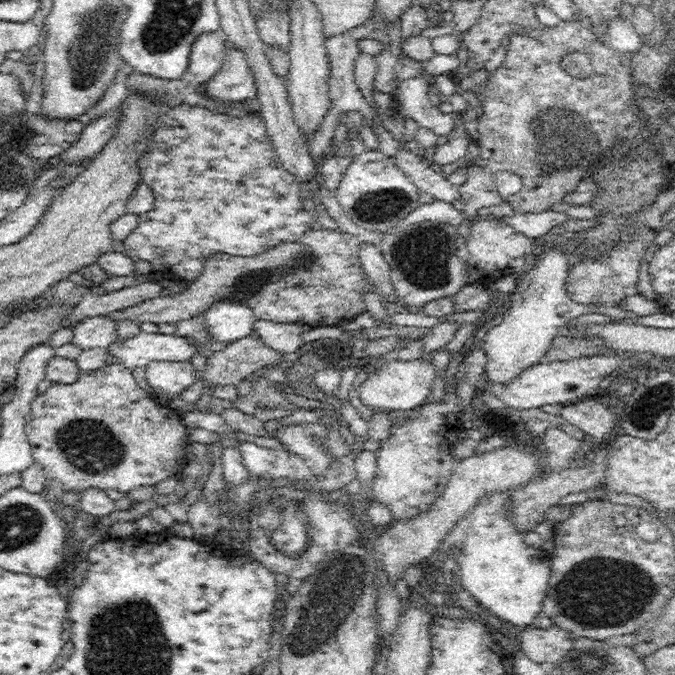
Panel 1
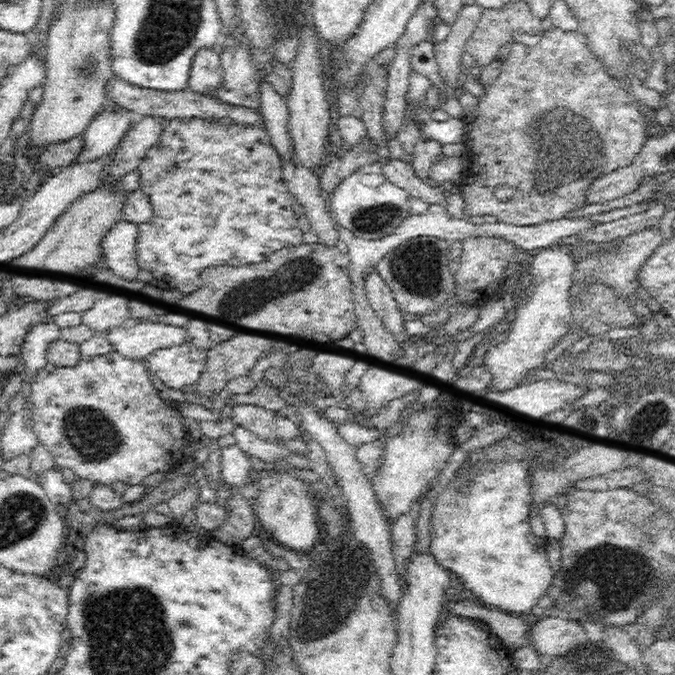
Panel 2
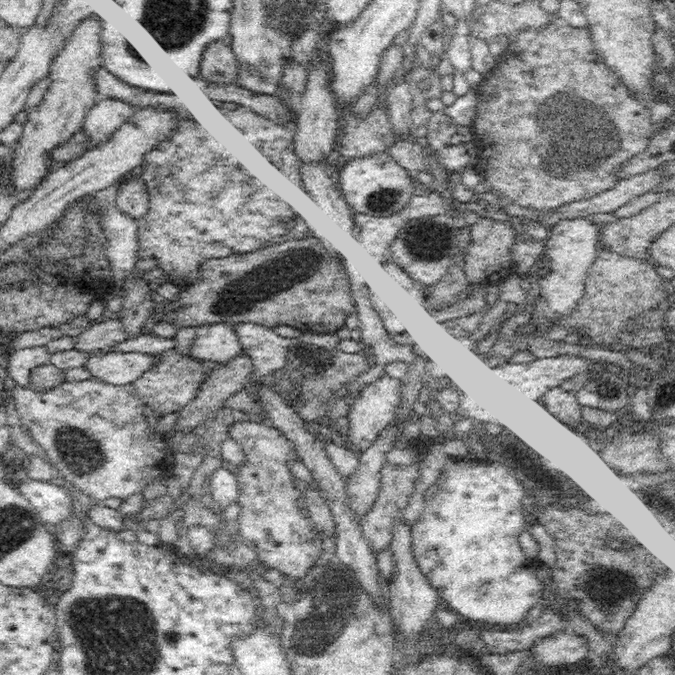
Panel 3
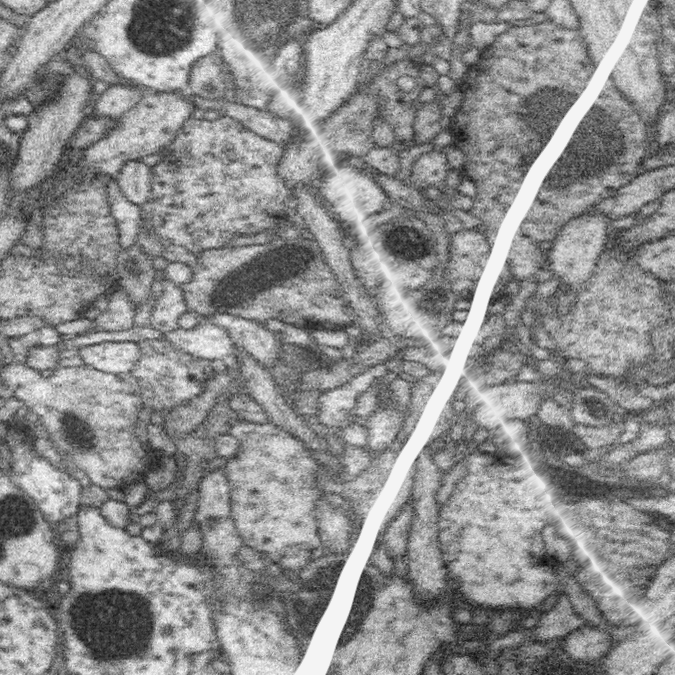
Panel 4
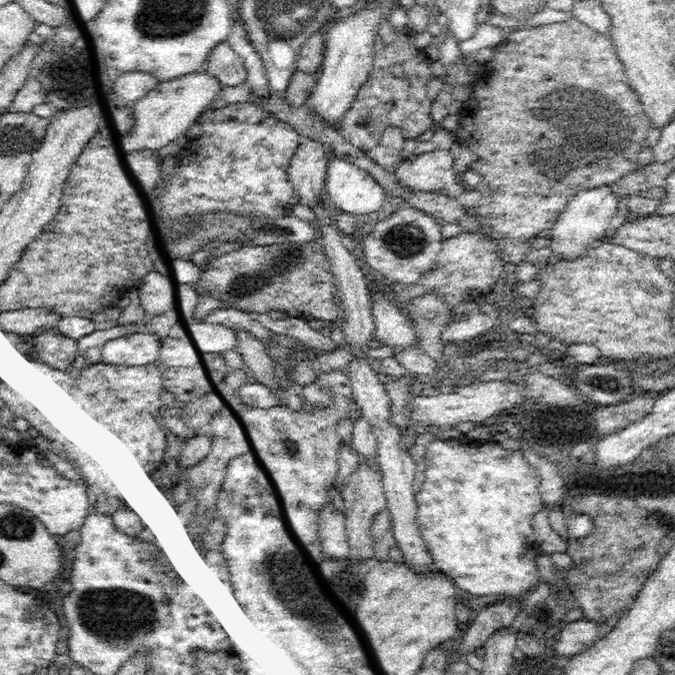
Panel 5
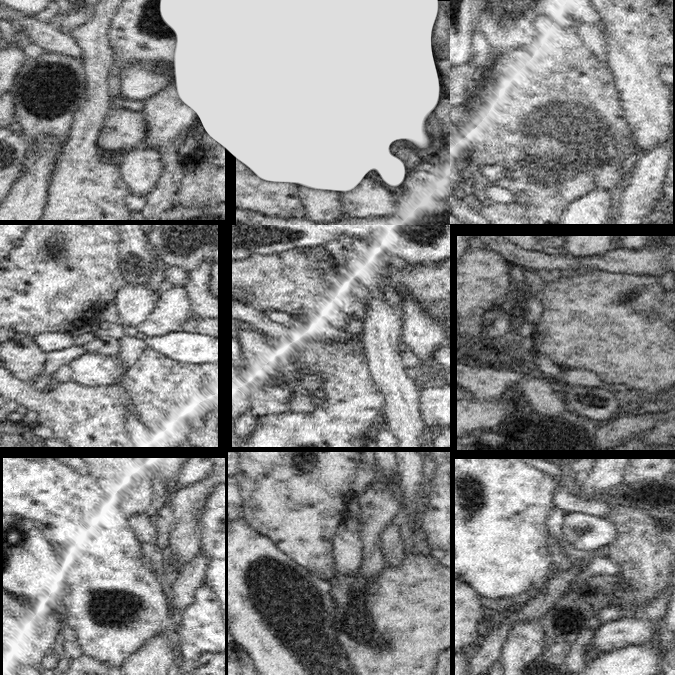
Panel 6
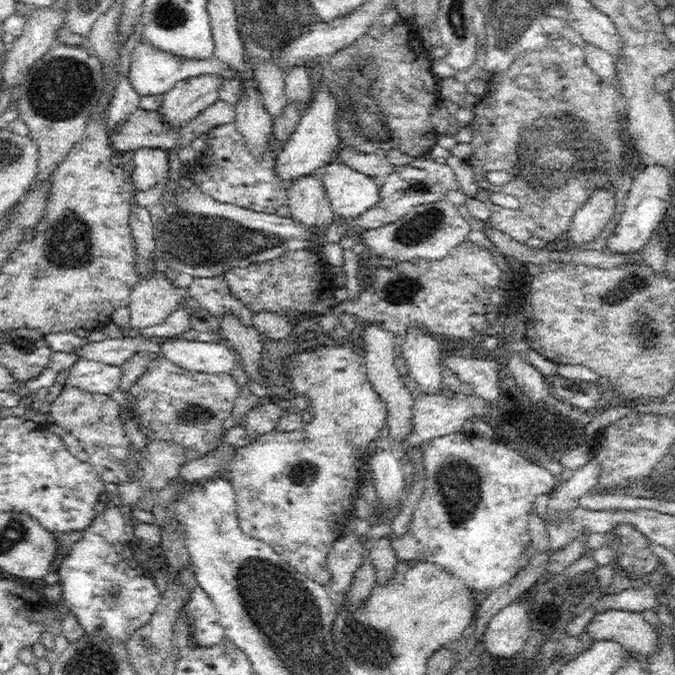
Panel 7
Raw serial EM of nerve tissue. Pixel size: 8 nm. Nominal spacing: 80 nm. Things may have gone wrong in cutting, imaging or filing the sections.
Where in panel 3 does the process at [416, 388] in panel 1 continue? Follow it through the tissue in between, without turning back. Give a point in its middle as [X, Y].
[375, 409]

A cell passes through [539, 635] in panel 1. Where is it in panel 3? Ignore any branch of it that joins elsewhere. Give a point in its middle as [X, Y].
[561, 649]

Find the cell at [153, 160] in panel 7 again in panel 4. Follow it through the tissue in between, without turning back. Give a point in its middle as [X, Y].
[135, 180]

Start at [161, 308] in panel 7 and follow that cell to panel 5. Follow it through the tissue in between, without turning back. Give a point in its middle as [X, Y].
[157, 294]

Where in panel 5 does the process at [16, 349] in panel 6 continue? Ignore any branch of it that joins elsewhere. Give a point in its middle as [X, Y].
[52, 347]

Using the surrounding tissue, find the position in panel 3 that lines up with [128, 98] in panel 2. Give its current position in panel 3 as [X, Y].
[124, 94]

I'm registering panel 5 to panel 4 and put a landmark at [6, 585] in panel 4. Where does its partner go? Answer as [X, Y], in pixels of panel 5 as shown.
[9, 584]

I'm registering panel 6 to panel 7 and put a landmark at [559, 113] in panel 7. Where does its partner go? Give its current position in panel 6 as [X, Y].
[560, 107]

